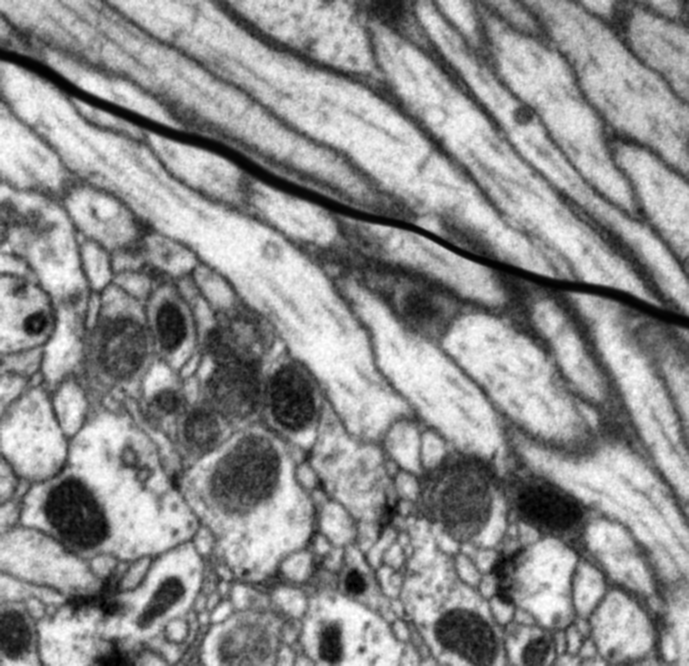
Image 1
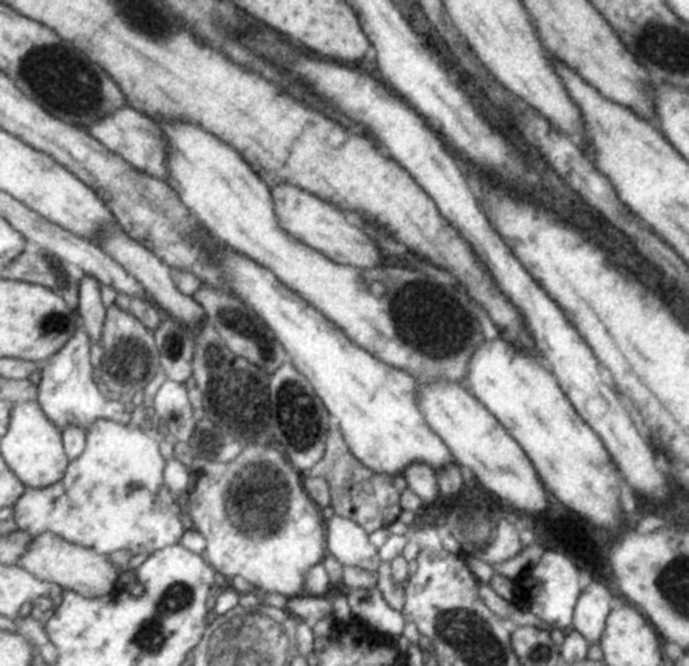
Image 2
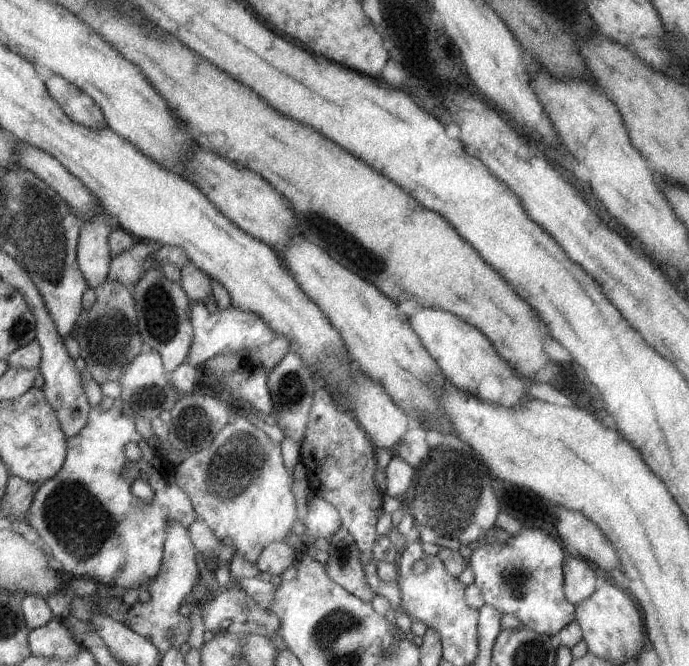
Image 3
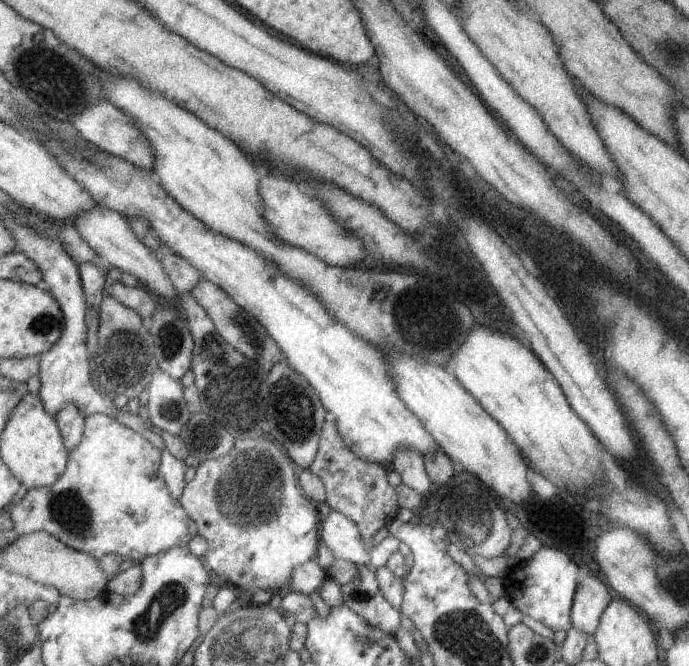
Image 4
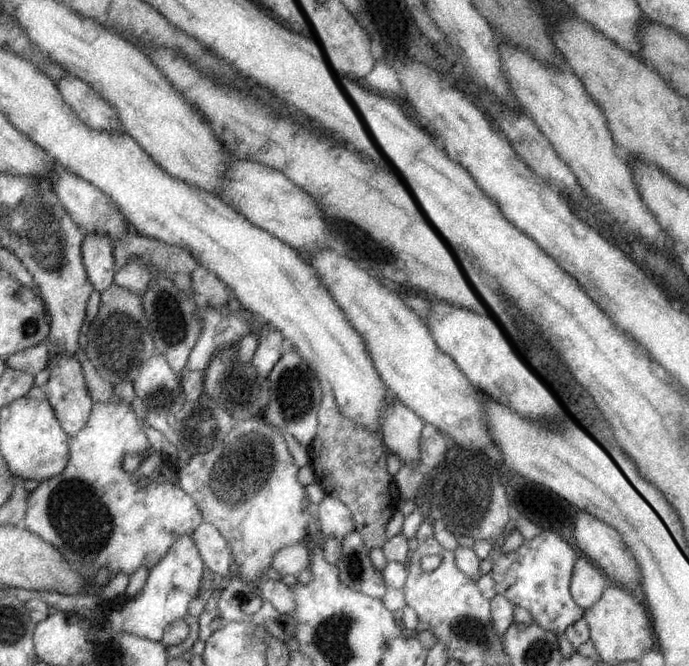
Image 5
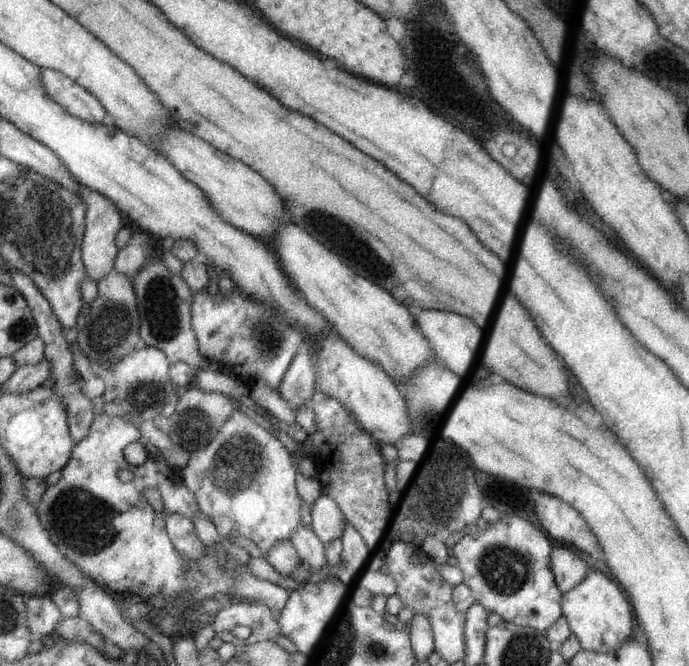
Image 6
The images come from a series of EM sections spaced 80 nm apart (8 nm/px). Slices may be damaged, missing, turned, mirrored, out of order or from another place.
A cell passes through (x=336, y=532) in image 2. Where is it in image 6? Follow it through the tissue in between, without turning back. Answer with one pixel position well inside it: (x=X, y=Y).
(x=328, y=523)

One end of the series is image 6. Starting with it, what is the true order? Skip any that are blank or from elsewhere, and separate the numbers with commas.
6, 3, 5, 1, 4, 2

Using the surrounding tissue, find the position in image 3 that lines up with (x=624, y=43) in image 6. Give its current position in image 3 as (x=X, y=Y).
(x=642, y=50)

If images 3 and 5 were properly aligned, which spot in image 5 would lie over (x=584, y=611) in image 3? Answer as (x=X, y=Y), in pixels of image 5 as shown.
(x=589, y=608)

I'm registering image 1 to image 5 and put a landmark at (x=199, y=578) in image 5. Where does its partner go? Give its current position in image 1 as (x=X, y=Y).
(x=197, y=576)

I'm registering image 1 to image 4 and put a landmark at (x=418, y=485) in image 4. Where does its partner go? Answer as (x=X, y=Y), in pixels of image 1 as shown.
(x=421, y=477)

